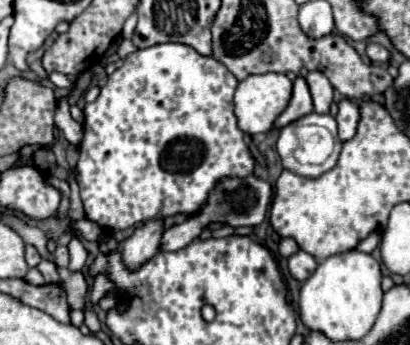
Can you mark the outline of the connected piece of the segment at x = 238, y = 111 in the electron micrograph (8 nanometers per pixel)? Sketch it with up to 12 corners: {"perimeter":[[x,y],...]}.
{"perimeter":[[285,74],[247,76],[235,92],[245,134],[265,134],[291,98]]}

